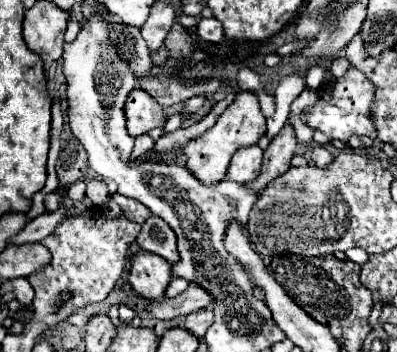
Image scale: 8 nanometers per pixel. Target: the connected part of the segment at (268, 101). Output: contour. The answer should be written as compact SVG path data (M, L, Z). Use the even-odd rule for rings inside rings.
M260 90L260 92L256 92L258 94L258 100L260 100L260 106L262 106L262 114L268 118L268 116L272 116L274 114L274 108L276 108L276 104L274 104L274 96L270 96L268 92L264 92L264 90Z

